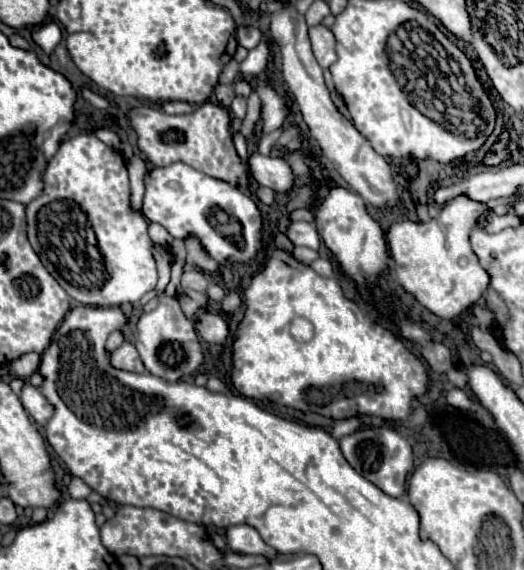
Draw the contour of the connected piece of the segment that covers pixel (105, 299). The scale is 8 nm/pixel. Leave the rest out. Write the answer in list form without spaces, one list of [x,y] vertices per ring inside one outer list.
[[[90,133],[66,139],[50,159],[42,181],[42,195],[26,205],[28,241],[72,299],[86,305],[118,307],[140,301],[156,287],[158,273],[146,231],[148,223],[130,209],[128,171],[116,149]]]

